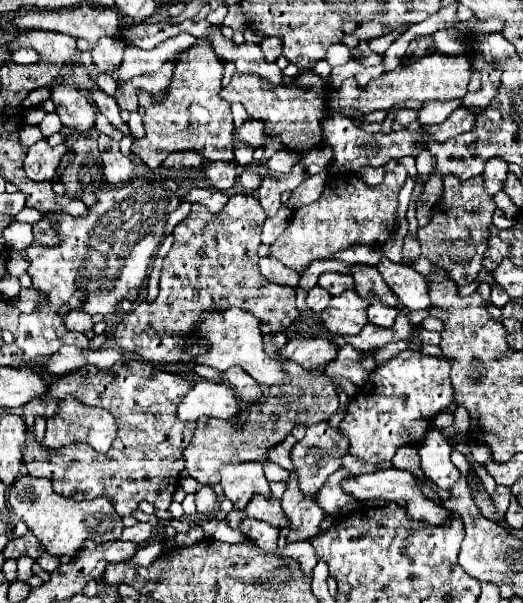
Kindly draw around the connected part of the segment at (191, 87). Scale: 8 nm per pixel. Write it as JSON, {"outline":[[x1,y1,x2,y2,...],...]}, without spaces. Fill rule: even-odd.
{"outline":[[198,39,196,45,178,53,174,73,162,101,148,91,138,91,138,103,144,109,144,139,132,145,132,151,148,165,158,167,170,151,196,151,210,161,234,161,232,145,232,113,230,103,220,99,220,79,224,65,216,59,214,47,208,39]]}

